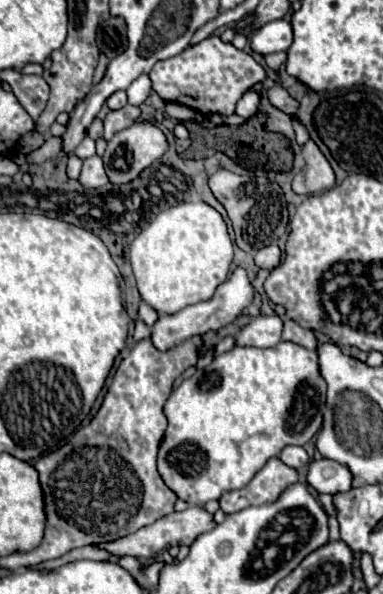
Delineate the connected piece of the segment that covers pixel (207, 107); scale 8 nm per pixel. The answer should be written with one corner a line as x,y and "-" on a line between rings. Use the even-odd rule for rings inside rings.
210,35
204,41
190,45
180,55
158,61
150,71
152,89
166,103
180,103
204,115
234,115
236,101
258,81
266,79
266,69
252,53
236,49
232,43

